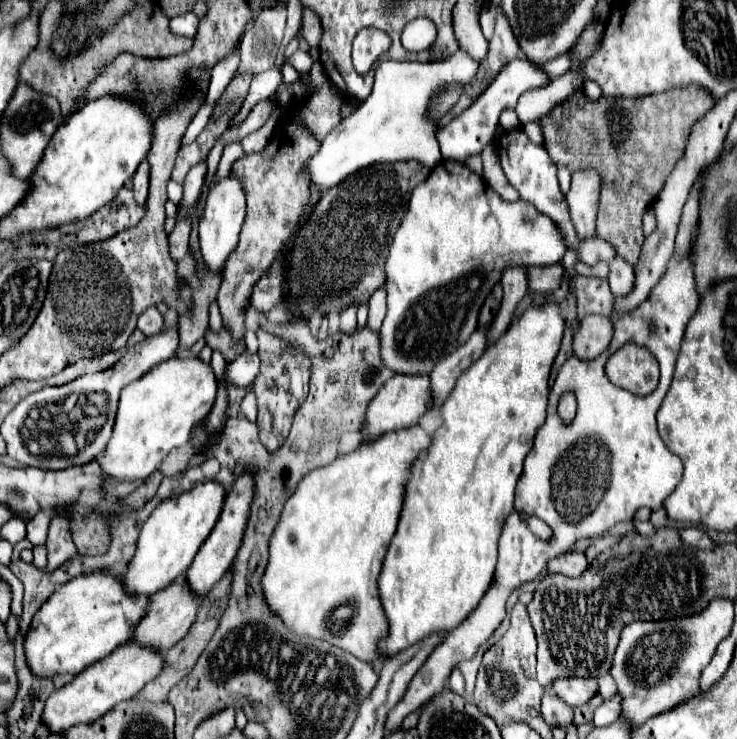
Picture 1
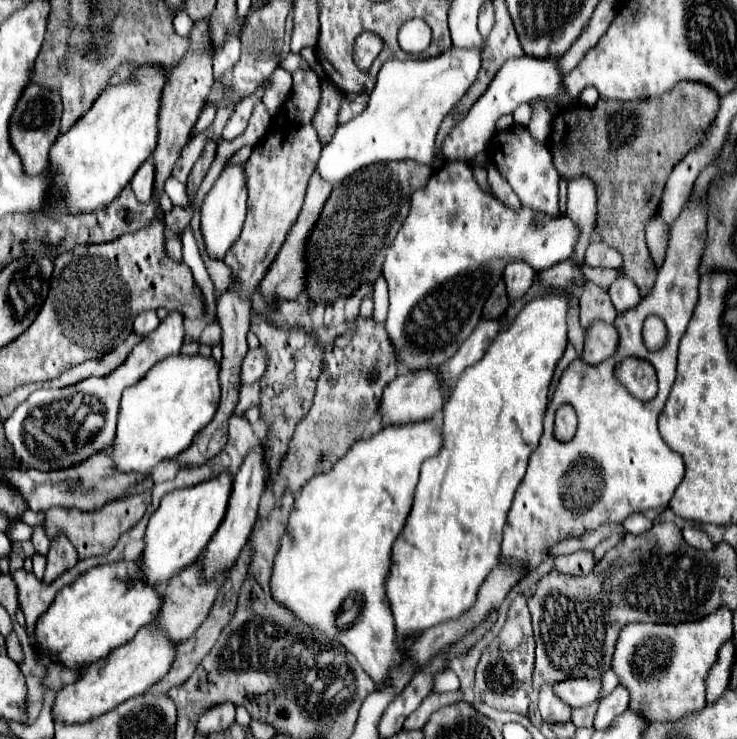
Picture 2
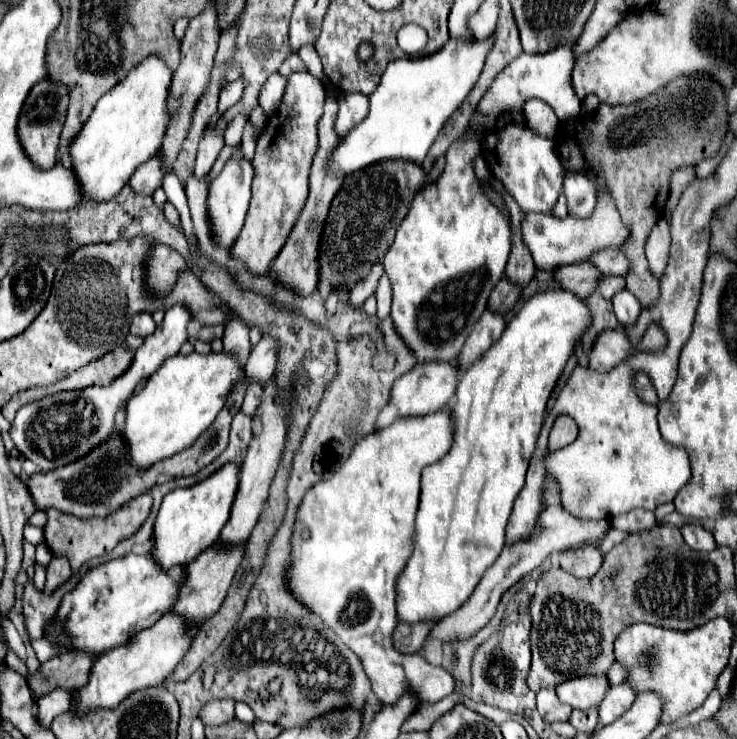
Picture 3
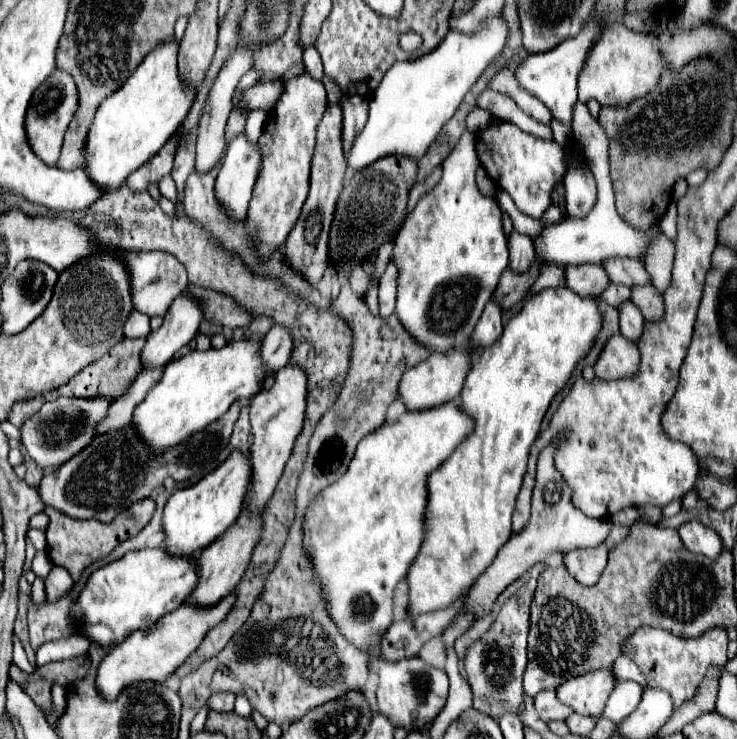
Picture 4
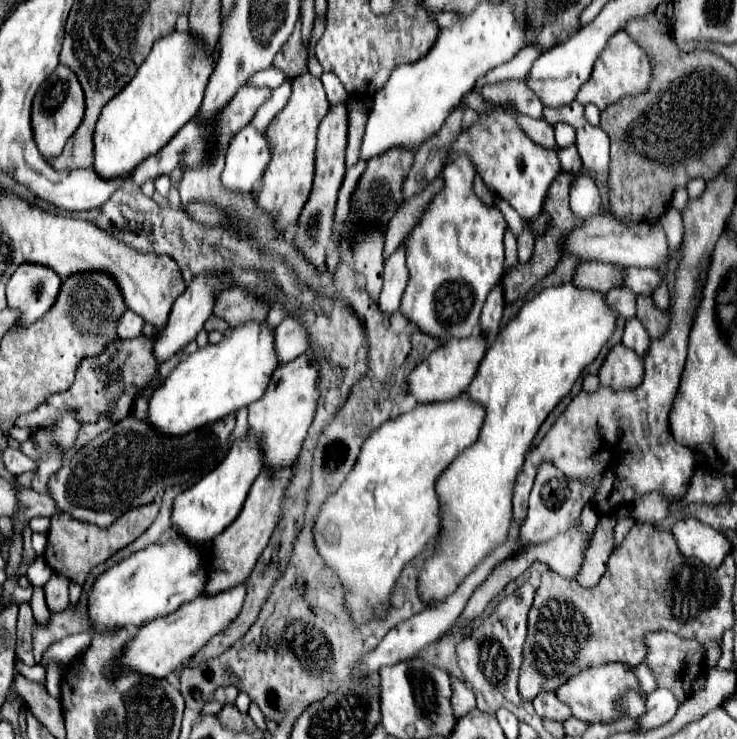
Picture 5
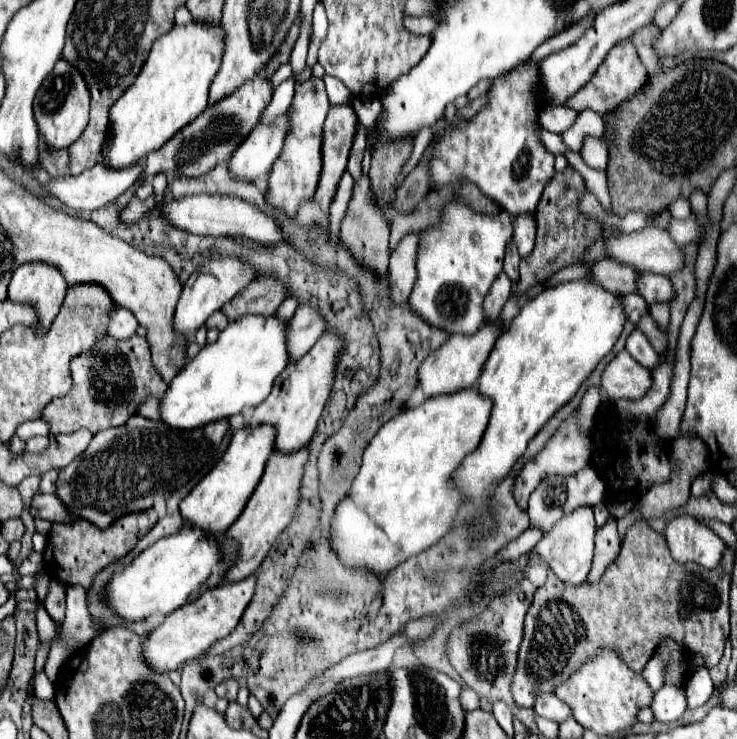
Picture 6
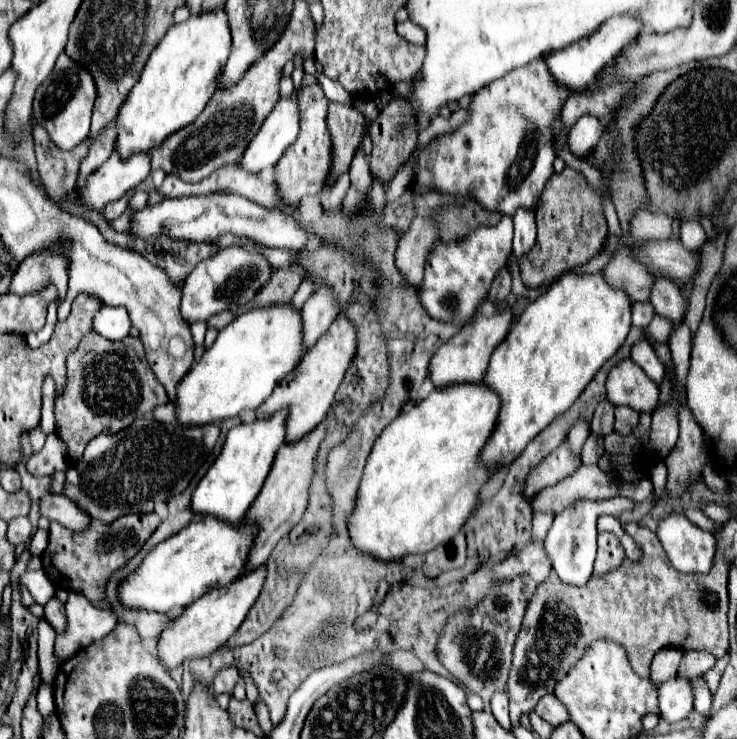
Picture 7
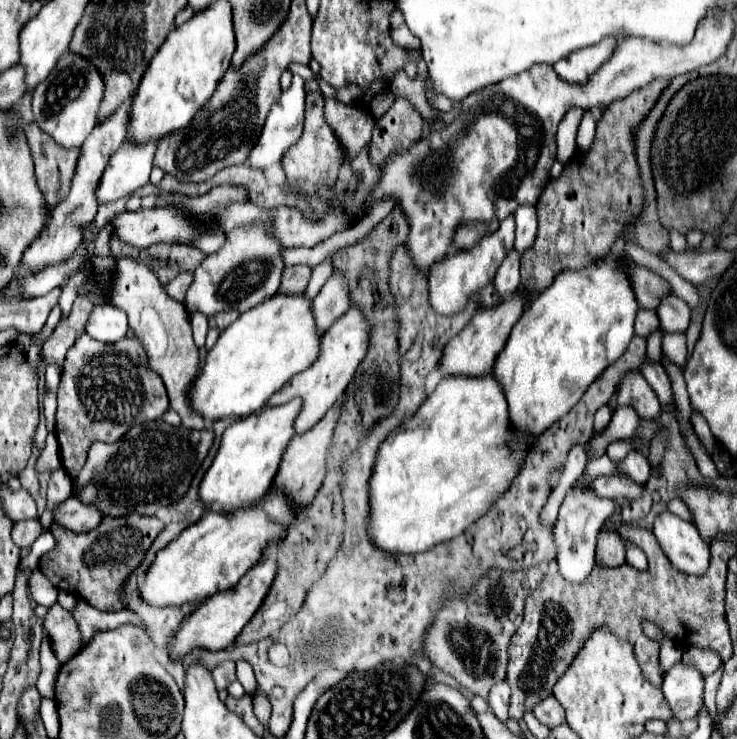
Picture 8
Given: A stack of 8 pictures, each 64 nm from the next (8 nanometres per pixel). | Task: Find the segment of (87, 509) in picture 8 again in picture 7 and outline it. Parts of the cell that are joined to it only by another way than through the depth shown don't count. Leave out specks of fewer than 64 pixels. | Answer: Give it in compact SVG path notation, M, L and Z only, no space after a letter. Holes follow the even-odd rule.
M46 494L42 498L42 516L52 518L48 506L54 506L54 522L64 524L70 530L84 530L92 522L92 518L82 508L76 508L76 504L66 496Z

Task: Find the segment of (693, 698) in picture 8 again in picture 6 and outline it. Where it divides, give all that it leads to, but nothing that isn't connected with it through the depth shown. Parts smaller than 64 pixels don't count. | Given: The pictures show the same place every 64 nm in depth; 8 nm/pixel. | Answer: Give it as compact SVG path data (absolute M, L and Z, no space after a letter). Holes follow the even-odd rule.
M664 684L652 702L654 718L660 722L676 722L687 709L687 697L684 688L676 688L672 684Z

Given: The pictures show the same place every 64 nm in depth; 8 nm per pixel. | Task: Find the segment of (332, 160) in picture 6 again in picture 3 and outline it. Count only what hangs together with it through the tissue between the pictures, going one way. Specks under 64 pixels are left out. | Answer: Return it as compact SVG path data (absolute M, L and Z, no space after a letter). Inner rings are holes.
M328 96L326 98L326 108L324 114L318 122L318 138L320 138L320 146L318 152L314 156L312 162L312 172L310 172L310 194L308 200L304 204L304 210L296 222L296 226L292 228L284 248L280 250L280 254L274 260L272 266L272 276L282 280L284 284L288 284L290 288L296 290L296 294L306 296L312 294L318 286L318 276L320 276L320 268L316 268L316 252L320 252L320 236L322 236L322 228L324 228L324 220L328 218L328 208L332 202L332 196L336 196L336 192L340 190L340 184L344 180L344 176L328 176L328 172L324 172L324 160L328 160L328 156L332 156L332 148L336 148L336 140L338 134L334 130L334 122L336 122L336 114L338 114L338 100Z

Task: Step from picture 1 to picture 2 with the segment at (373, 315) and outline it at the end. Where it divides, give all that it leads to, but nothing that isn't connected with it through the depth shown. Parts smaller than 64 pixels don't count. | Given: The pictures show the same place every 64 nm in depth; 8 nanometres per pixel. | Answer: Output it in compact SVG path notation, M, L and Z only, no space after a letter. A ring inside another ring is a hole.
M380 276L380 280L376 280L374 286L374 320L376 322L384 322L388 314L388 286L384 276Z

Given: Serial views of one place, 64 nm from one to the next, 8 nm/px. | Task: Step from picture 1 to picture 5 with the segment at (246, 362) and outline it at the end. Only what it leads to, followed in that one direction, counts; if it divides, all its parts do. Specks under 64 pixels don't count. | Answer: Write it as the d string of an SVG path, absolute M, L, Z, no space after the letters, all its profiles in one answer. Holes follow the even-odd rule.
M286 318L276 328L276 354L280 364L296 360L310 346L310 334L306 332L304 322L298 318Z

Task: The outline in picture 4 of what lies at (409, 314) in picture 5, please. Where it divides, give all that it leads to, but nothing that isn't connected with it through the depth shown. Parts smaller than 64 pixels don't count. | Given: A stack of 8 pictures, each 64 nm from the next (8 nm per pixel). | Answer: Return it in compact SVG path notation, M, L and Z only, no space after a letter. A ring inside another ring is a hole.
M464 132L458 146L442 164L442 180L436 188L426 192L414 212L406 218L398 230L394 244L394 262L400 270L398 278L398 302L396 316L404 328L420 344L432 348L432 352L446 352L454 346L464 344L472 336L472 328L480 318L486 302L490 300L502 272L508 268L508 244L502 228L502 212L492 198L478 192L474 174L478 168L478 156L474 150L474 134Z

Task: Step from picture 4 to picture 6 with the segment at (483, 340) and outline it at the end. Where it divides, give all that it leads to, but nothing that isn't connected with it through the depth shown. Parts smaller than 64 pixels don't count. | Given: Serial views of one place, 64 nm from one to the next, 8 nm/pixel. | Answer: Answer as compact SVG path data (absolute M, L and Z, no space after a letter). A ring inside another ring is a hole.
M502 272L502 274L494 280L494 284L492 284L492 288L490 288L490 292L488 292L486 300L484 300L486 316L488 316L490 320L496 320L496 318L498 318L502 306L506 304L508 296L510 296L510 290L512 290L512 282L510 282L510 278Z

